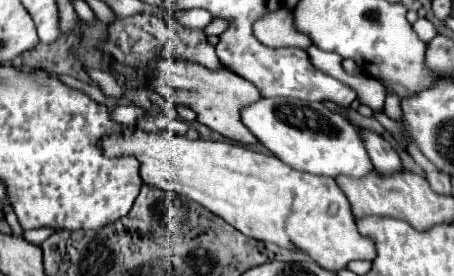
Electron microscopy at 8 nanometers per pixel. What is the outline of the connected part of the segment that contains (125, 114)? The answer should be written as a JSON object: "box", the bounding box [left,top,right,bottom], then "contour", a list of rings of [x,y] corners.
{"box":[110,105,146,125],"contour":[[[116,105],[116,107],[110,109],[112,121],[114,121],[114,123],[120,123],[120,125],[136,125],[138,115],[142,115],[142,113],[146,113],[146,111],[140,109],[140,107],[136,107],[136,105],[130,105],[130,107],[126,107],[126,105]]]}

